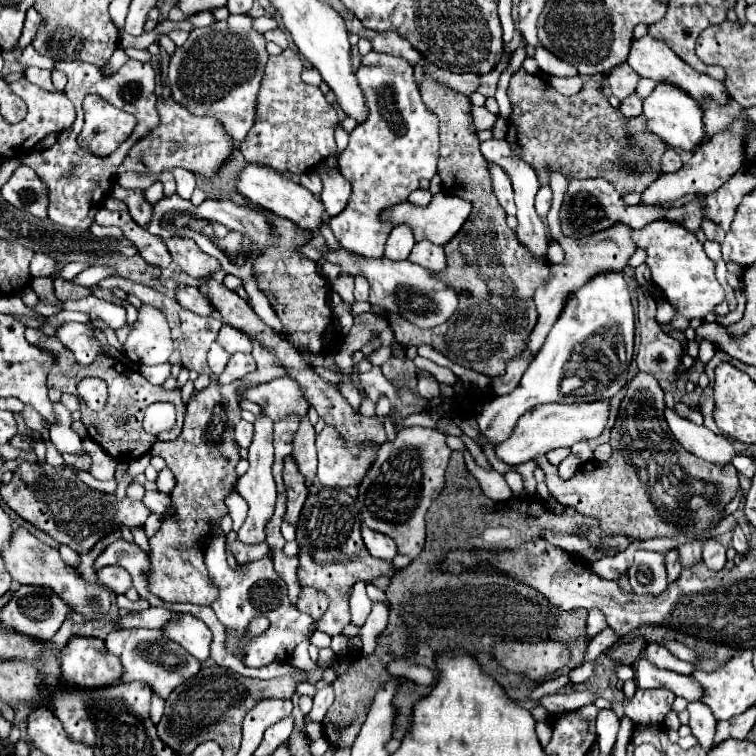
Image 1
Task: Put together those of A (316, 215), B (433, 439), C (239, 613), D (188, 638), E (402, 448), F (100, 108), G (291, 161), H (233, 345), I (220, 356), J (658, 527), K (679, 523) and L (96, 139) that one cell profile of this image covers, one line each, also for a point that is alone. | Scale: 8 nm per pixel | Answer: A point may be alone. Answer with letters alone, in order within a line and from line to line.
A
B E
C
D
F L
G
H
I
J K

